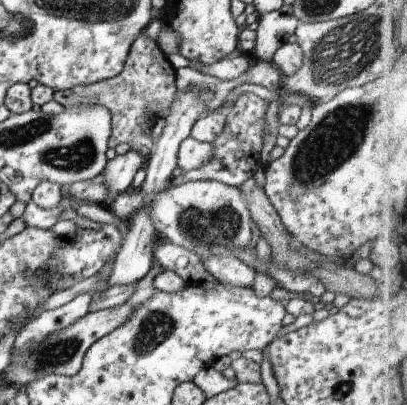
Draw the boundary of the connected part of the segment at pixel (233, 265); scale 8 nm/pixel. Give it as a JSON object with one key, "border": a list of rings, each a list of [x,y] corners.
{"border":[[[210,255],[206,259],[201,259],[201,262],[206,271],[222,284],[254,286],[257,271],[232,255]]]}

